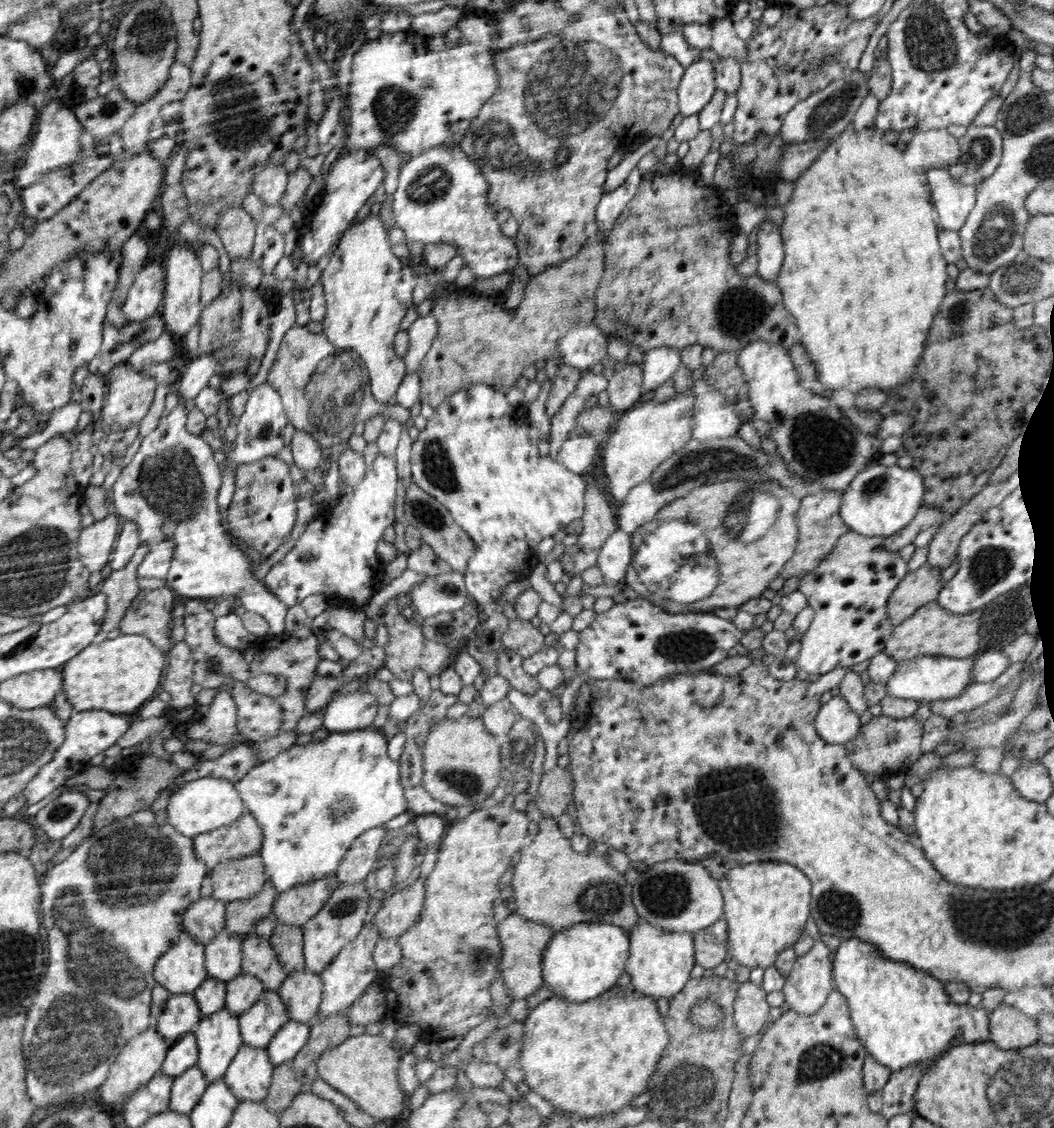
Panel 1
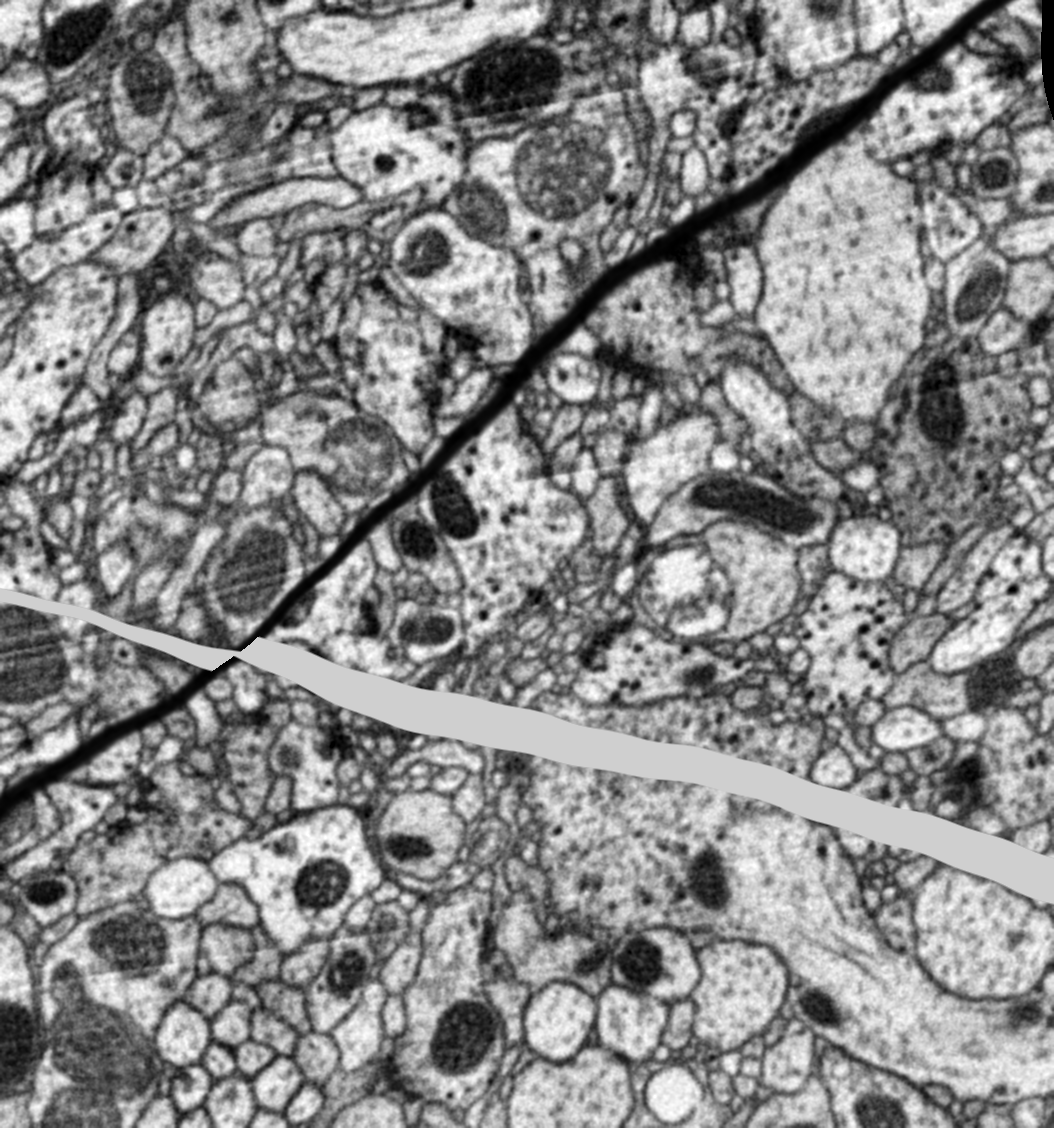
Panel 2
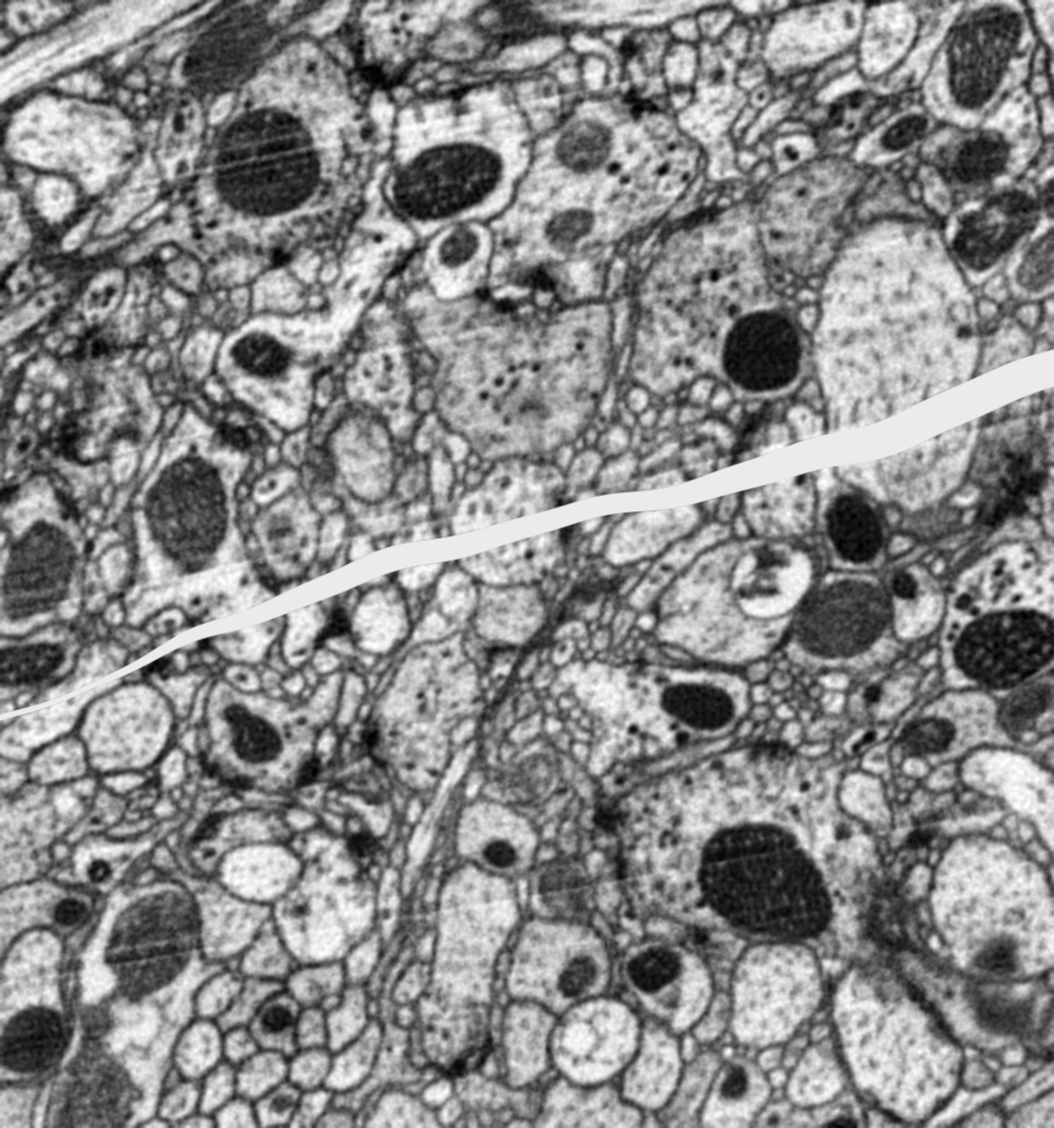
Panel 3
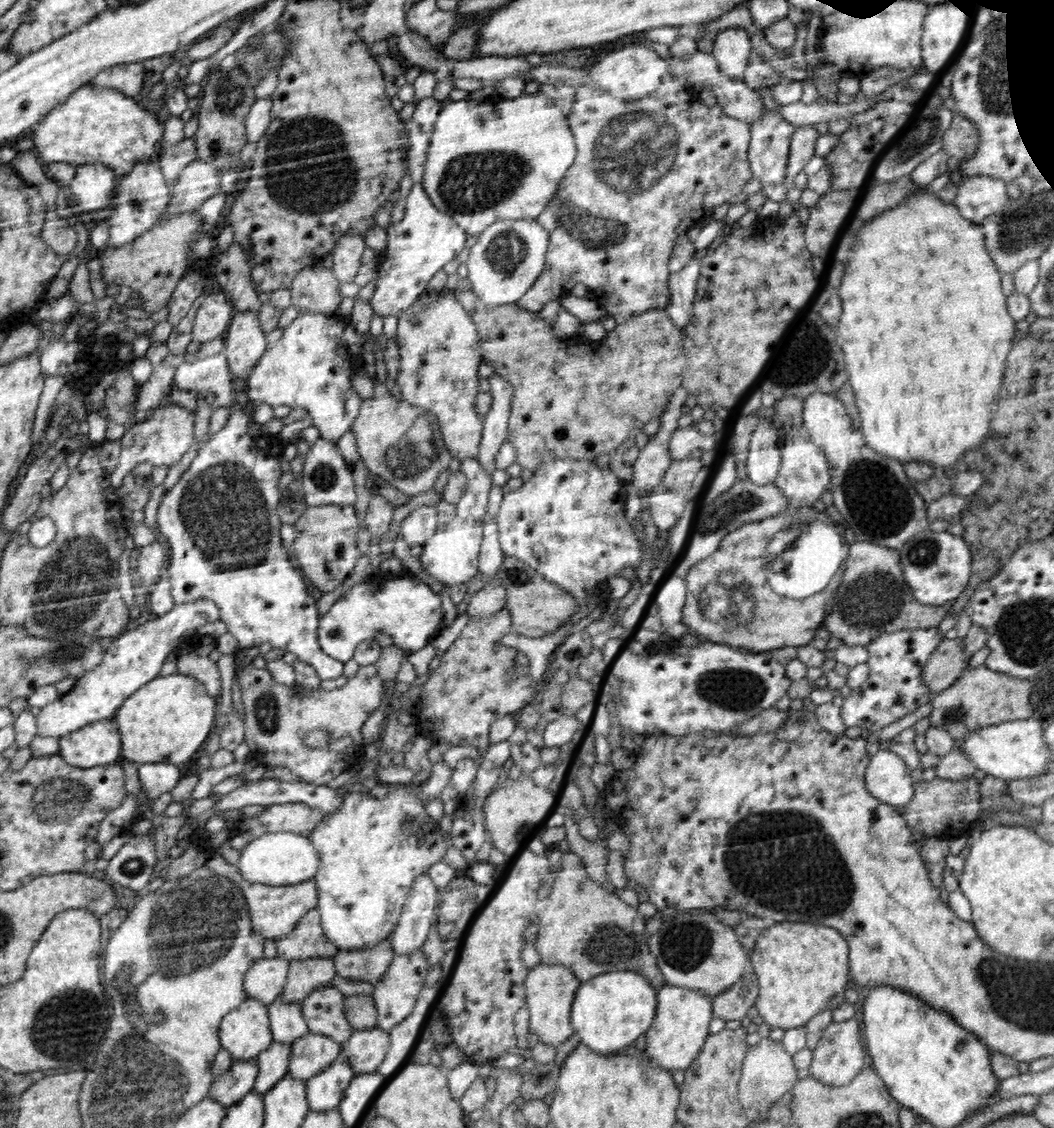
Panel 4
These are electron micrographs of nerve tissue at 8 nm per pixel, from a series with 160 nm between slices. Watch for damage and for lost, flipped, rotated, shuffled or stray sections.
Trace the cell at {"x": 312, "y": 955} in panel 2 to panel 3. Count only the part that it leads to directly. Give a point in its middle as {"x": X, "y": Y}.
{"x": 310, "y": 985}

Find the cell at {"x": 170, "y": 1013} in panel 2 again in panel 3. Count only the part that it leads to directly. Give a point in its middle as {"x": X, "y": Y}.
{"x": 201, "y": 1049}

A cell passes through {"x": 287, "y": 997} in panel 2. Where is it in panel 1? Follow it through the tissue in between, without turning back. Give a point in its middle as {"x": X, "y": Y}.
{"x": 288, "y": 941}

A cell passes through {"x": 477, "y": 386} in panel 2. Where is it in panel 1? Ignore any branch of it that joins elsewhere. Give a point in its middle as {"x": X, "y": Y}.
{"x": 422, "y": 333}

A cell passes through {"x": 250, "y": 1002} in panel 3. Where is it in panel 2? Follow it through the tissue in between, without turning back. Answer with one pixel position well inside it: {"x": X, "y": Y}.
{"x": 266, "y": 968}

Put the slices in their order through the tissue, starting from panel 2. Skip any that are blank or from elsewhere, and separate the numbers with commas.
2, 1, 4, 3

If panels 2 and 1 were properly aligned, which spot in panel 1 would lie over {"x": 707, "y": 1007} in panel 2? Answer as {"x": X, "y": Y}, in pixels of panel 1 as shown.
{"x": 732, "y": 927}

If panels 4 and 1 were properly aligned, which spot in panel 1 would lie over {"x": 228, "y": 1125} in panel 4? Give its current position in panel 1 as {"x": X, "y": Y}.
{"x": 162, "y": 1069}

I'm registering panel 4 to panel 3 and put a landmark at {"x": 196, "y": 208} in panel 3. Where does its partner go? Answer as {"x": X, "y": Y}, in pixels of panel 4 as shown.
{"x": 242, "y": 211}

